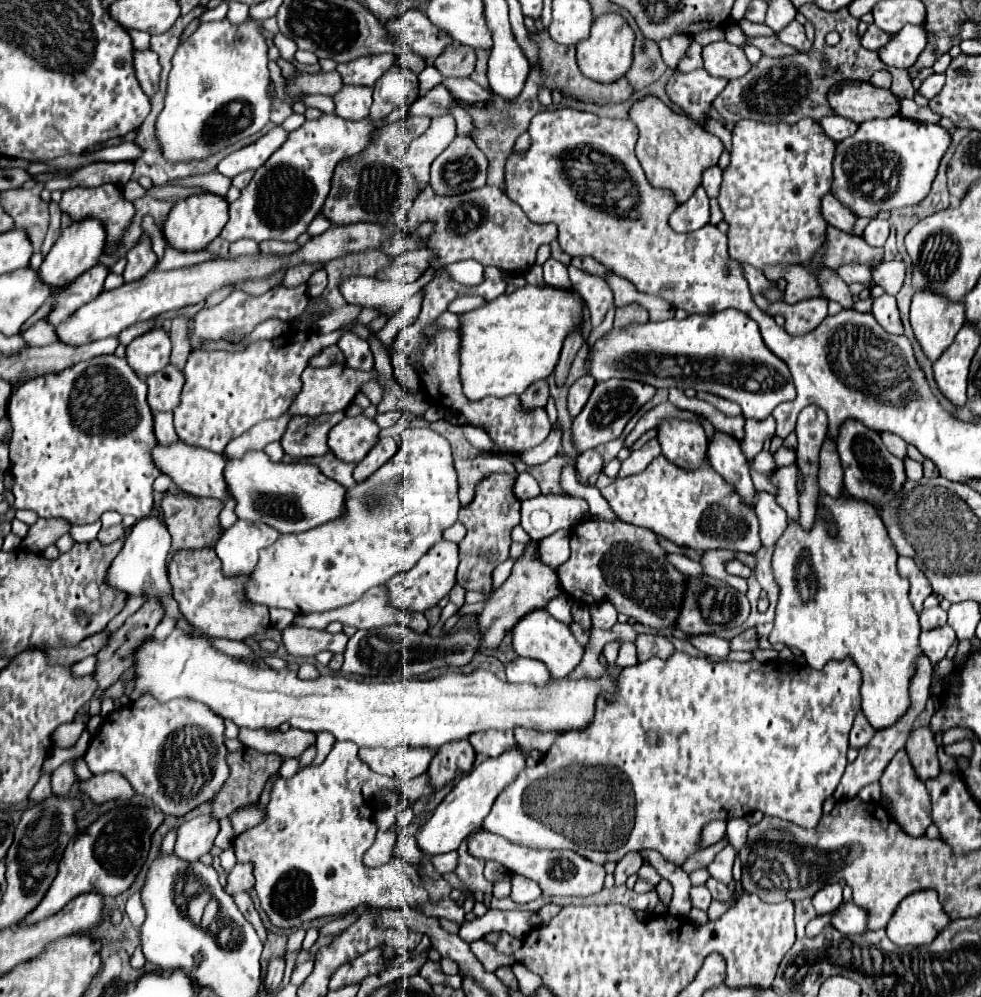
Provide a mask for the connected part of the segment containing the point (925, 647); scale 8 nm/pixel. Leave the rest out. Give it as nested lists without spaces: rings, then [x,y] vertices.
[[[950,625],[932,629],[932,631],[924,631],[920,635],[920,647],[930,657],[932,663],[938,663],[940,659],[944,659],[946,651],[954,643],[956,643],[956,633],[954,633],[954,629]]]

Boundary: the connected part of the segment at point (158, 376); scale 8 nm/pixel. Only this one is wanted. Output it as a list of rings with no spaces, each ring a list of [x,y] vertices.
[[[168,365],[162,371],[148,377],[148,403],[154,411],[174,411],[180,403],[184,373],[176,365]]]

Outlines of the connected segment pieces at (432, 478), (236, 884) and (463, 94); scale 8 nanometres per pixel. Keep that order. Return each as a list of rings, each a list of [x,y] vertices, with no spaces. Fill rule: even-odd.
[[[406,429],[400,433],[400,449],[366,483],[350,489],[346,499],[348,515],[344,519],[330,521],[322,527],[314,527],[304,533],[286,533],[274,545],[262,549],[258,567],[252,571],[248,583],[248,599],[262,603],[266,607],[286,607],[296,615],[310,611],[330,611],[358,601],[370,587],[384,585],[396,573],[408,571],[418,563],[418,559],[442,539],[444,529],[458,519],[458,477],[454,469],[454,459],[450,453],[450,443],[436,431]]]
[[[238,863],[232,873],[228,875],[228,883],[224,887],[224,891],[228,895],[236,895],[236,893],[242,893],[242,891],[250,891],[254,887],[254,875],[250,871],[250,865],[248,863]]]
[[[446,77],[442,81],[442,85],[452,91],[454,97],[462,99],[462,101],[468,101],[468,103],[474,103],[474,101],[486,101],[490,103],[490,93],[488,89],[480,87],[478,83],[474,83],[470,77]]]

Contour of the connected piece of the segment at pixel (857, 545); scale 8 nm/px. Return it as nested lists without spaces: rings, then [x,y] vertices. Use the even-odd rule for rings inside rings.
[[[846,491],[838,497],[830,497],[828,493],[820,497],[818,515],[810,531],[802,529],[800,521],[790,521],[784,535],[774,545],[772,555],[772,571],[780,595],[770,641],[798,647],[814,669],[824,667],[830,659],[844,659],[850,655],[862,671],[862,711],[874,729],[890,727],[902,709],[906,709],[906,703],[910,703],[908,685],[910,675],[914,673],[914,659],[920,653],[918,613],[908,599],[908,581],[896,571],[896,559],[896,547],[892,545],[876,507]],[[830,525],[836,533],[830,533]]]

